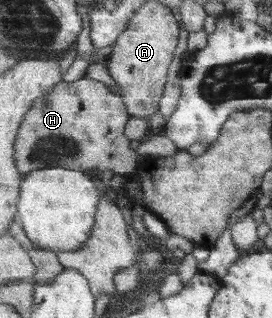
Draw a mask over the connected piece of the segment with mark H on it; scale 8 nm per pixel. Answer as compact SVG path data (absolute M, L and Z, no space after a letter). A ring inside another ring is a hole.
M87 77L75 82L61 81L46 95L40 96L23 121L22 132L16 141L17 170L23 176L43 168L69 168L93 175L102 171L112 171L129 176L138 170L137 152L131 148L131 139L126 126L131 118L124 97L114 94L111 87L103 82Z

